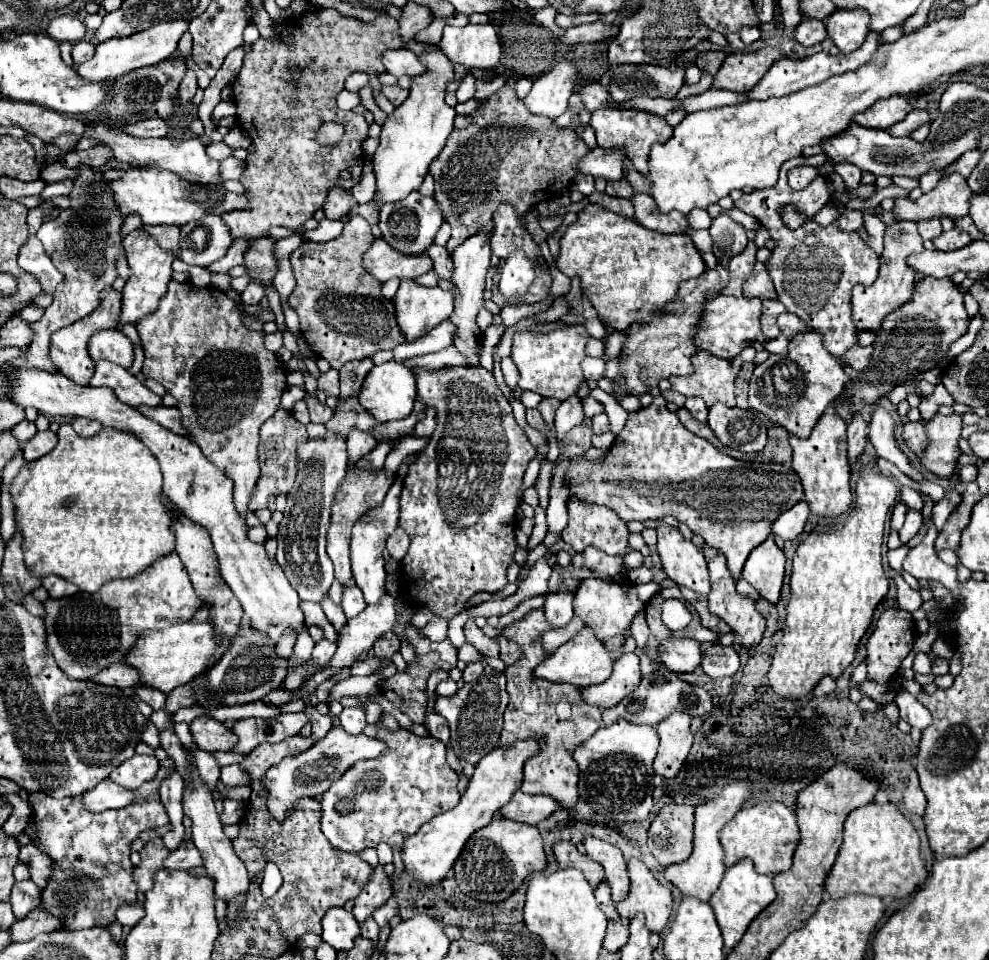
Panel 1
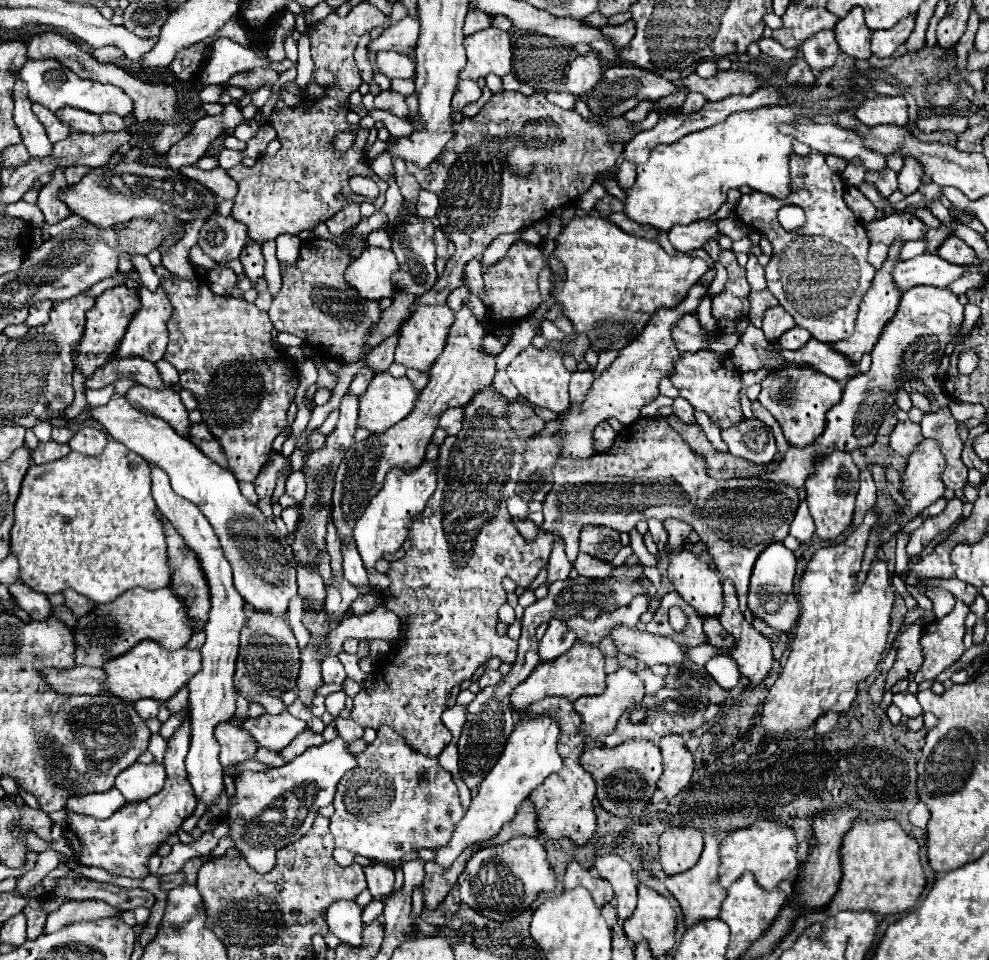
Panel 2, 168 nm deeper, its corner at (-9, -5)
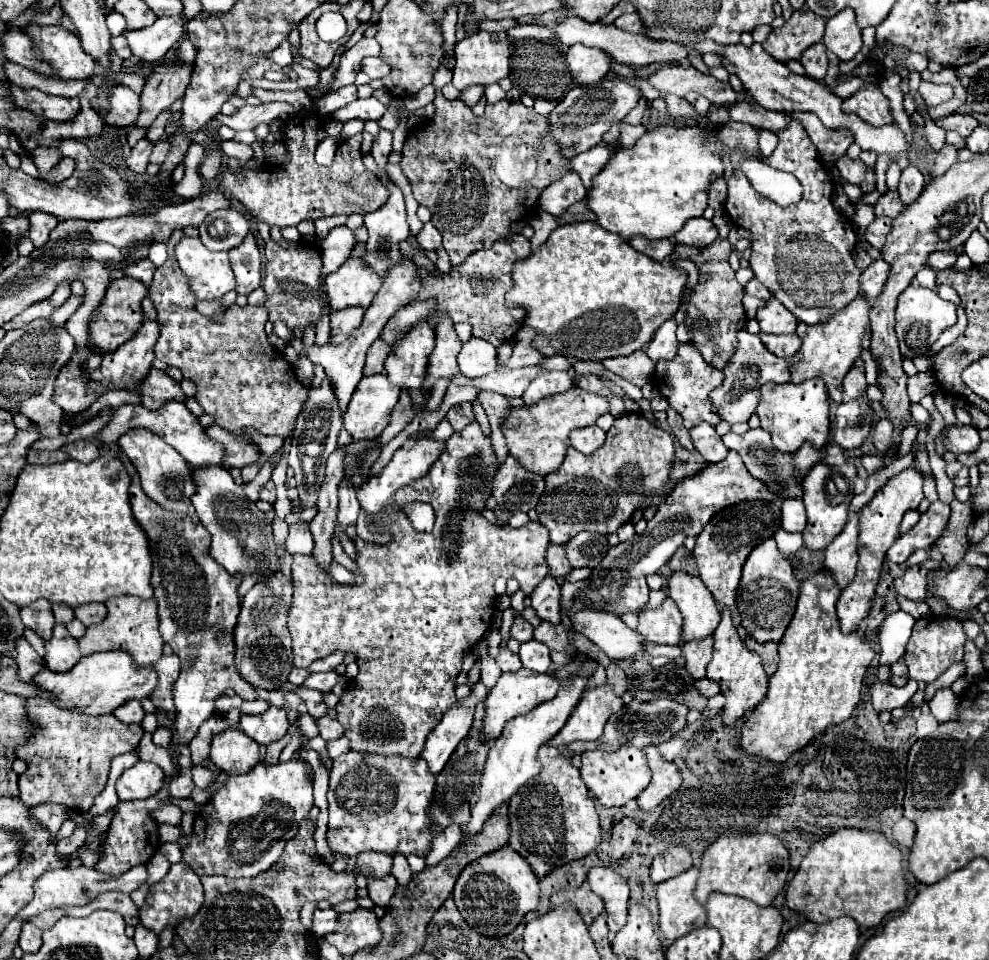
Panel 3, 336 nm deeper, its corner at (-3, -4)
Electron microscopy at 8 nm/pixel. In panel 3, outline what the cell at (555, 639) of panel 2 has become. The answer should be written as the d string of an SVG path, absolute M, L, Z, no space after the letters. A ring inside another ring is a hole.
M534 640L524 642L520 646L518 656L520 656L522 666L528 668L528 670L532 670L534 674L544 674L552 666L552 662L550 662L550 650L542 642L534 642Z

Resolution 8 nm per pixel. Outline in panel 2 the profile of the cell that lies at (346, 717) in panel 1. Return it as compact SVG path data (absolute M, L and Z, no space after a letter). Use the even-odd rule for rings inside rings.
M342 717L336 719L336 729L338 729L338 735L342 739L346 739L348 743L360 739L362 733L364 733L364 729L354 719L342 719Z

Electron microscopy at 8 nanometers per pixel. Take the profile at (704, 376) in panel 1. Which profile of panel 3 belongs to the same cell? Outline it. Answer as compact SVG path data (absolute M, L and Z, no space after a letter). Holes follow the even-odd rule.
M680 344L678 354L672 360L662 360L656 364L656 372L650 382L660 392L660 396L664 396L668 400L670 408L674 408L682 416L684 426L690 430L692 426L696 426L700 422L708 422L710 426L716 426L720 422L718 414L714 412L712 402L708 400L708 394L722 384L722 378L724 378L724 374L718 372L716 368L708 366L704 362L704 358L700 356L700 352L694 350L692 344Z

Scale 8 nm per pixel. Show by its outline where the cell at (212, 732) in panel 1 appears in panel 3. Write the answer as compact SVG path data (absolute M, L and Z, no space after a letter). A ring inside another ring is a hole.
M226 730L212 740L210 760L228 774L248 774L260 762L260 746L242 730Z

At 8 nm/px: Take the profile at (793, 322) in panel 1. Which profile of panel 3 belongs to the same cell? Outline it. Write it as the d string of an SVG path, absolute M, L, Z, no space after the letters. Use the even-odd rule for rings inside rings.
M758 334L760 340L764 342L764 346L768 346L768 350L772 350L772 354L776 354L778 358L790 358L798 352L800 348L800 338L798 334L786 334L786 336L774 336L774 334Z

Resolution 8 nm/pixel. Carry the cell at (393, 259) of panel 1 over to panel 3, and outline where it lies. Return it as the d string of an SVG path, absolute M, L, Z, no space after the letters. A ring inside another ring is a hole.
M348 258L336 272L326 276L326 294L332 312L352 306L366 310L376 290L380 290L380 278L360 258Z

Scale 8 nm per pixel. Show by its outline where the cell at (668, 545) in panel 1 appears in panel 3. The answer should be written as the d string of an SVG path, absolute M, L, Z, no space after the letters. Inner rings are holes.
M674 572L668 578L668 596L676 602L684 618L684 644L714 634L720 622L720 610L698 576Z

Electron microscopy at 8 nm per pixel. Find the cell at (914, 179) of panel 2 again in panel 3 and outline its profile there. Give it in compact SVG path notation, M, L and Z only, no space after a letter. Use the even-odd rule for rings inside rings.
M886 192L876 204L874 204L874 218L896 218L896 214L902 210L902 202L898 198L898 192Z

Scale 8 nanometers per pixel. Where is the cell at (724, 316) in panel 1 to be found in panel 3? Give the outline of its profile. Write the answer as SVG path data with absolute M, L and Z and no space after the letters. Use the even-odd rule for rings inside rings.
M668 320L660 326L660 330L654 334L652 342L648 344L648 358L658 362L658 360L672 360L678 350L678 340L676 340L676 322Z

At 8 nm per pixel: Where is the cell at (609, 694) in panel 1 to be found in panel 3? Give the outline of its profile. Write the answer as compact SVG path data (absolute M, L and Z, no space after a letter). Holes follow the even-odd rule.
M604 684L600 688L588 688L584 692L584 698L568 718L566 726L548 744L562 748L574 740L598 740L602 736L606 720L622 706L622 698L614 694L614 688L610 684Z

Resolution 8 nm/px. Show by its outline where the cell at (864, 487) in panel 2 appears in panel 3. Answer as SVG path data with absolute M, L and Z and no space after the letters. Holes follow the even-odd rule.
M860 512L850 514L842 534L826 548L824 570L828 570L828 574L834 576L834 582L840 590L844 590L844 586L848 586L848 582L852 582L852 578L856 576L858 518L860 518Z

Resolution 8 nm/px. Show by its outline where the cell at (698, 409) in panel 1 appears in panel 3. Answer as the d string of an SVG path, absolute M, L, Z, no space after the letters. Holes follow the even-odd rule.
M700 422L690 430L690 438L694 448L702 454L706 462L720 462L726 458L728 448L722 444L722 438L708 422Z

